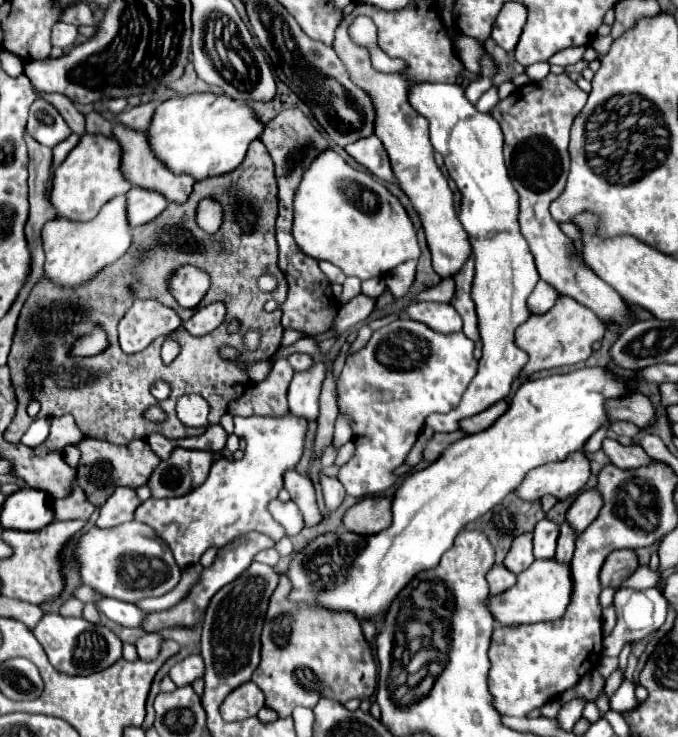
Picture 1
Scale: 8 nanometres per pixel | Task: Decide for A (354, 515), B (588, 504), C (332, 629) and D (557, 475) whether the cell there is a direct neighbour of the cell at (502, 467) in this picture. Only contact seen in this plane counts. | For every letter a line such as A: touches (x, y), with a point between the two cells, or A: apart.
A: touches (376, 532)
B: apart
C: touches (311, 605)
D: touches (544, 464)

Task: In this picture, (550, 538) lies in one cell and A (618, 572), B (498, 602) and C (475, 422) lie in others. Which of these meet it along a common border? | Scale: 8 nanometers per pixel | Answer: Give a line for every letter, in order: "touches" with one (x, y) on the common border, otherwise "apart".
A: apart
B: touches (544, 559)
C: apart

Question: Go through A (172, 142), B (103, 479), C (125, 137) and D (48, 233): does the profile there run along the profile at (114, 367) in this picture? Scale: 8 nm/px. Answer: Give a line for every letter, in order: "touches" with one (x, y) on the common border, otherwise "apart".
A: touches (234, 168)
B: touches (113, 442)
C: touches (180, 203)
D: touches (97, 275)

